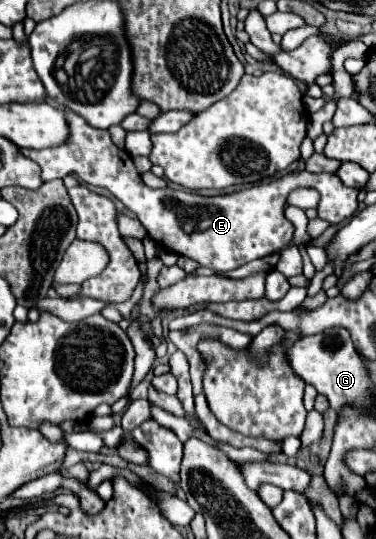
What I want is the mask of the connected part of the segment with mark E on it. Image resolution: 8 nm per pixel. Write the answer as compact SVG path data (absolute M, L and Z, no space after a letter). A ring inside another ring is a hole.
M58 107L66 115L70 127L70 139L58 147L48 149L20 149L22 155L32 159L42 169L42 181L62 179L70 173L78 175L84 183L102 187L110 191L118 201L126 205L132 213L136 213L138 221L148 231L148 237L160 243L164 249L190 257L198 261L202 267L212 269L238 269L248 261L278 253L278 269L282 273L298 275L302 273L302 255L298 247L288 247L294 227L284 217L286 197L296 187L314 187L320 193L318 215L332 225L338 225L350 219L358 209L358 189L346 187L338 175L330 173L288 173L282 178L274 178L268 183L256 183L242 187L236 193L220 195L220 197L202 197L188 191L174 189L148 189L142 183L140 173L136 171L132 157L126 149L120 149L112 143L108 131L92 129L80 115L74 115L70 109Z

